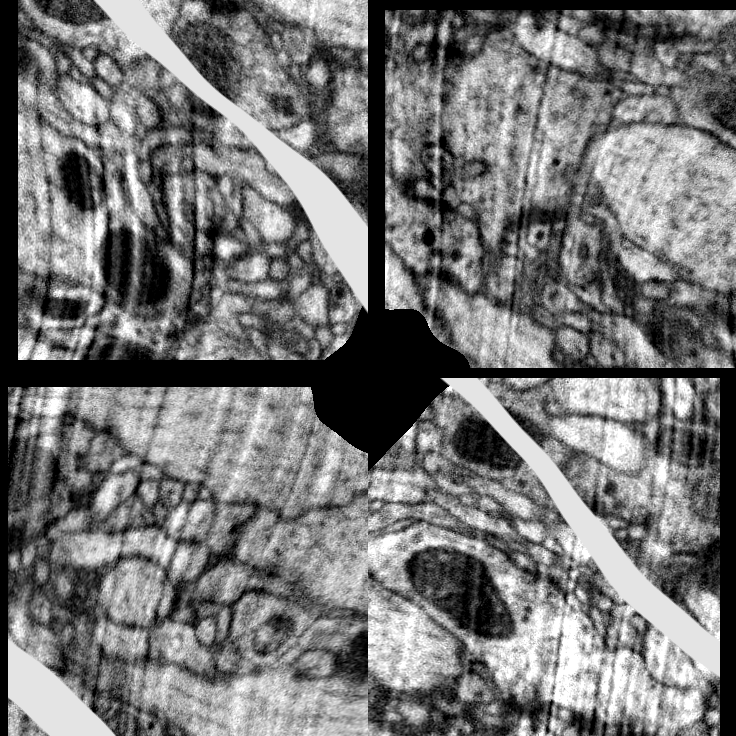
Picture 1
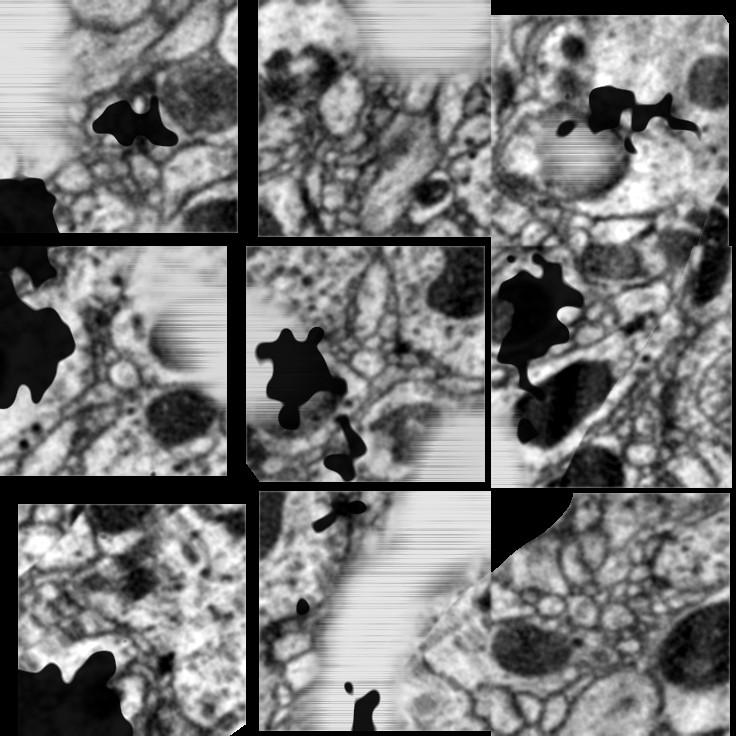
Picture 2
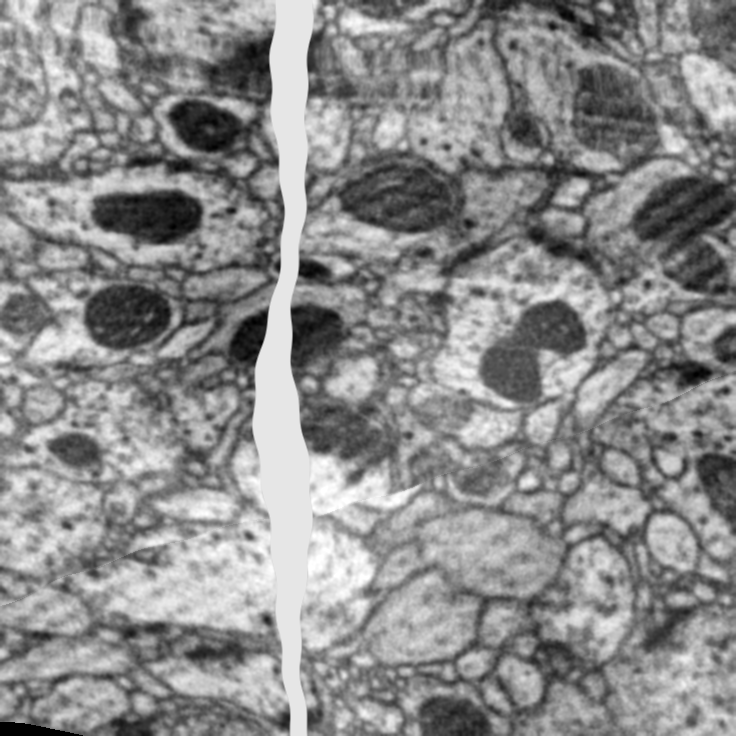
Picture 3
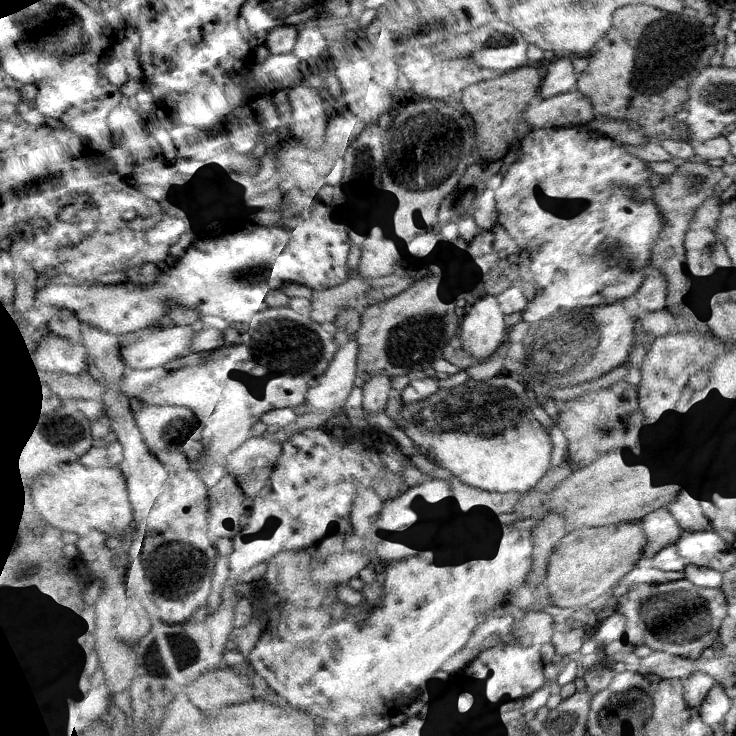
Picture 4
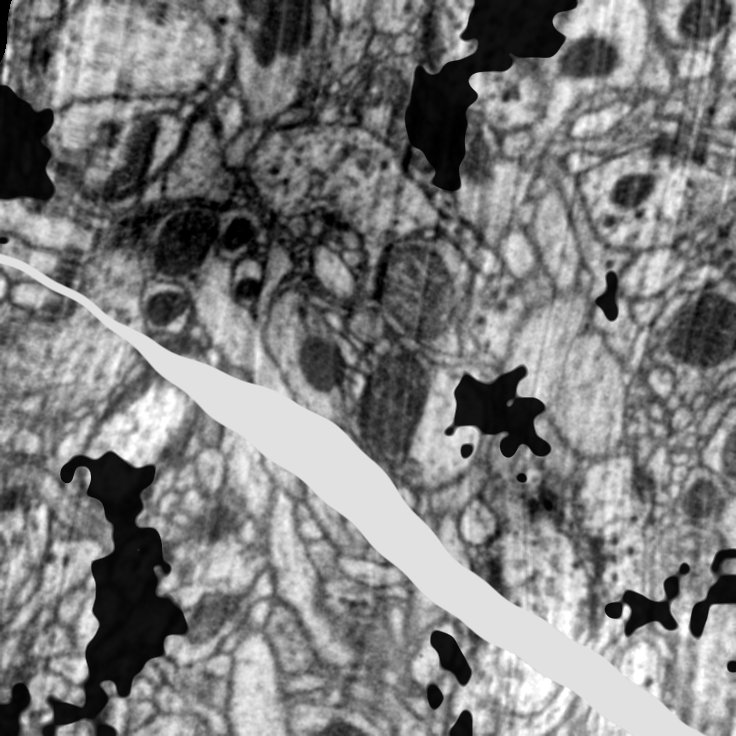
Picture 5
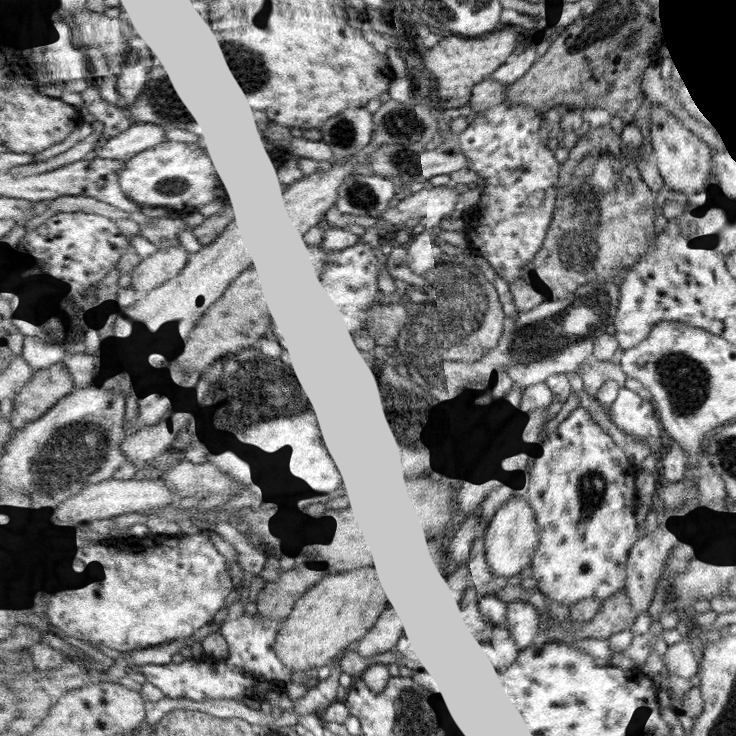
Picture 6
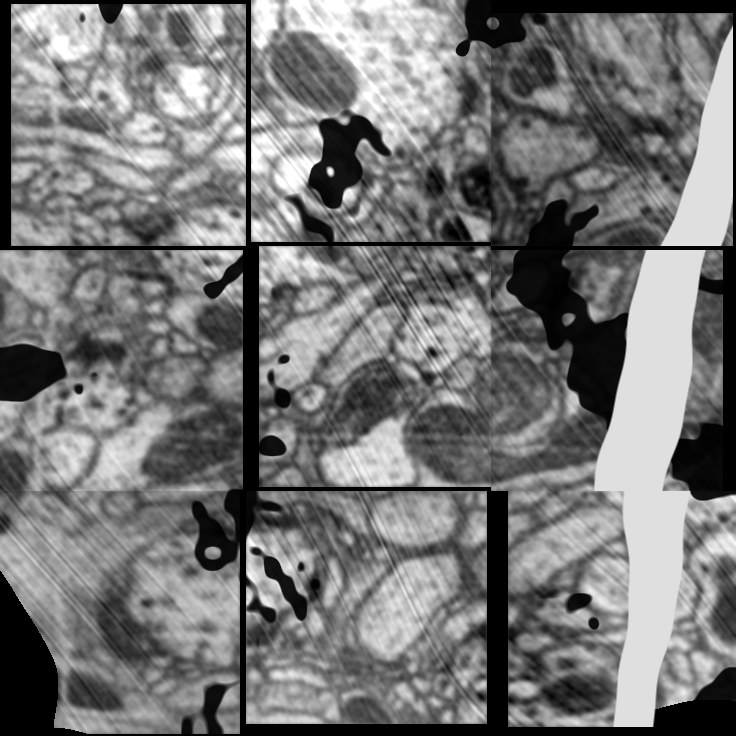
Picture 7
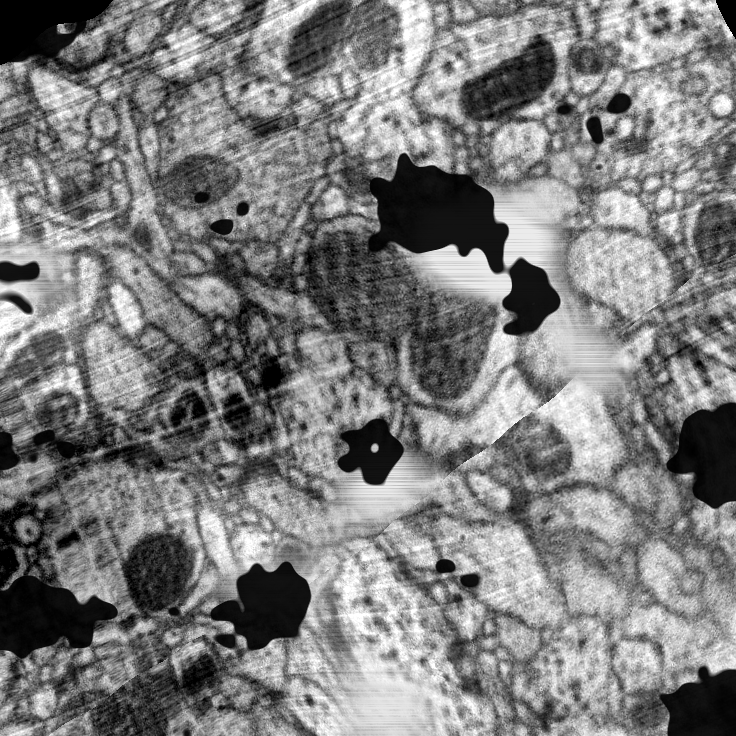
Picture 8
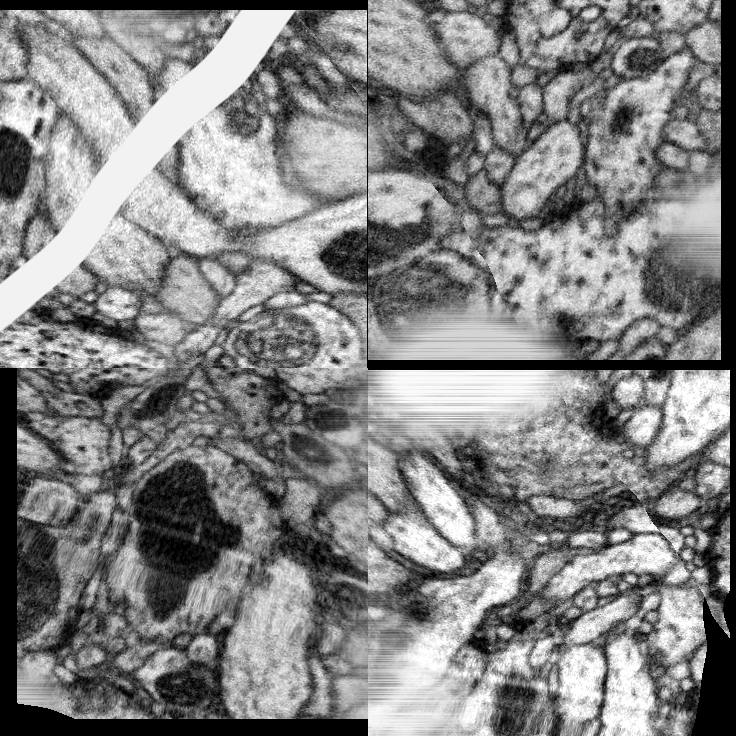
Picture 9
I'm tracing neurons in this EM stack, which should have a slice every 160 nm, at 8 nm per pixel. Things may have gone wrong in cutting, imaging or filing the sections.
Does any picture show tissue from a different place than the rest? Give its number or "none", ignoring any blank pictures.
1

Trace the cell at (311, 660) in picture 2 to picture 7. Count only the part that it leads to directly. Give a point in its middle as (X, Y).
(592, 179)

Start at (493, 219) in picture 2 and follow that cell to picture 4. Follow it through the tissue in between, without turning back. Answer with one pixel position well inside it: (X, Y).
(254, 463)

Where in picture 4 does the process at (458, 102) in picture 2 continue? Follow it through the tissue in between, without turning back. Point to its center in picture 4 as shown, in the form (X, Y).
(335, 386)

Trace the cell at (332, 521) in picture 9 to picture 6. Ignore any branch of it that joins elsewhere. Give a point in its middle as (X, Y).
(459, 67)

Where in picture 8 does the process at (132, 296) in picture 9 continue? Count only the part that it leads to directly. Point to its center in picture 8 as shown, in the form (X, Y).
(464, 614)

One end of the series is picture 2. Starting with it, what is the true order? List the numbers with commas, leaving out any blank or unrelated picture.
2, 3, 4, 5, 6, 7, 8, 9

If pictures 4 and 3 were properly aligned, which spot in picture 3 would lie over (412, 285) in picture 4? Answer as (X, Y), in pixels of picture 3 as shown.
(309, 288)

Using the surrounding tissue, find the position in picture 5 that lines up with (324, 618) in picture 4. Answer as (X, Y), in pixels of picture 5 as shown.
(478, 651)

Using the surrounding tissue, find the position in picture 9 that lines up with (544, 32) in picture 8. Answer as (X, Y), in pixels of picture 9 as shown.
(669, 92)

